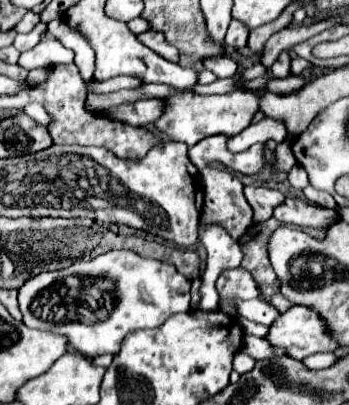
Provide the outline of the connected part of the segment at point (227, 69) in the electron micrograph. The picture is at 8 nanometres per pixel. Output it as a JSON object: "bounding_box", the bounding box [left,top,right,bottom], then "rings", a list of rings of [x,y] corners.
{"bounding_box":[203,56,237,78],"rings":[[[223,56],[223,58],[209,58],[209,60],[203,62],[203,68],[211,70],[217,78],[231,78],[237,72],[237,64],[231,58],[227,58],[227,56]]]}

